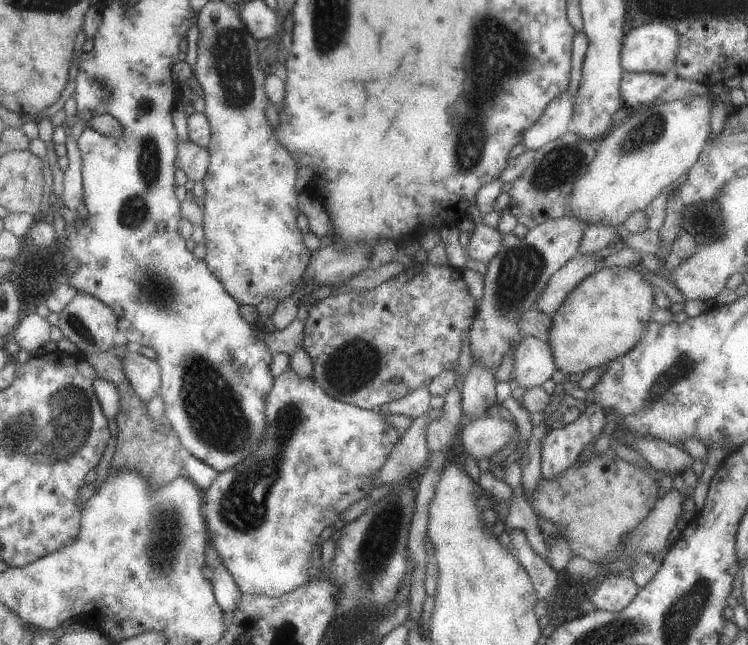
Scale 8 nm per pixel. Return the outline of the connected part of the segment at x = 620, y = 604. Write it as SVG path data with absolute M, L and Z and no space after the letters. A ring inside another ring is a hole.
M622 575L609 576L593 586L588 599L597 609L618 611L633 600L637 591L638 586L632 578Z

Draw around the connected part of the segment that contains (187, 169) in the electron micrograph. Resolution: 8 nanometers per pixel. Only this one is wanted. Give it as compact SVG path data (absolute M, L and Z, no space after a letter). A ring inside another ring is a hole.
M176 139L175 168L183 170L186 178L194 183L202 180L207 172L208 152L206 147L200 147L187 139Z

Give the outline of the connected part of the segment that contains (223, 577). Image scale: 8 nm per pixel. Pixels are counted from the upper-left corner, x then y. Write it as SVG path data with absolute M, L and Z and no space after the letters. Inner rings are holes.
M209 542L204 551L204 561L206 566L209 566L213 572L211 586L217 606L223 612L232 611L239 602L241 594L225 567L220 563L219 556L212 550Z

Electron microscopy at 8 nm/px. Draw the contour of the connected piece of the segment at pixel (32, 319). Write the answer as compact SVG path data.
M29 313L20 317L7 339L15 340L19 349L33 352L49 341L49 326L47 319Z

